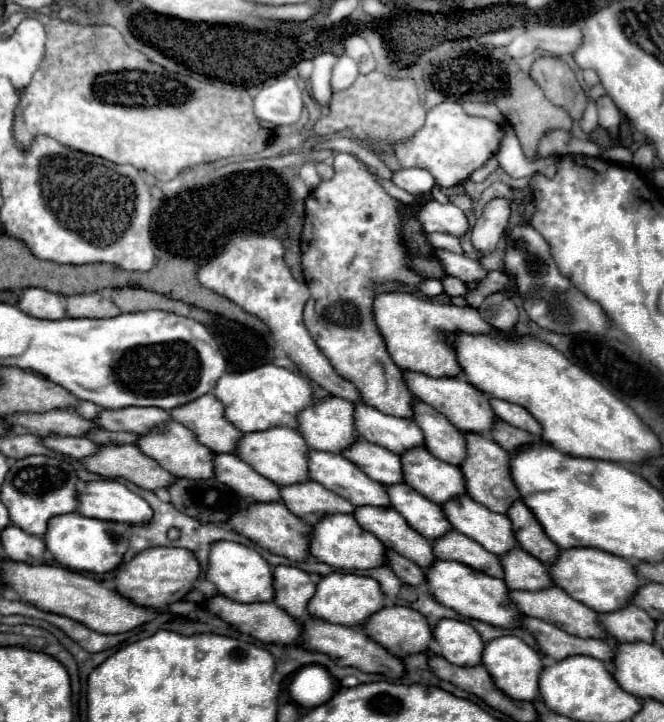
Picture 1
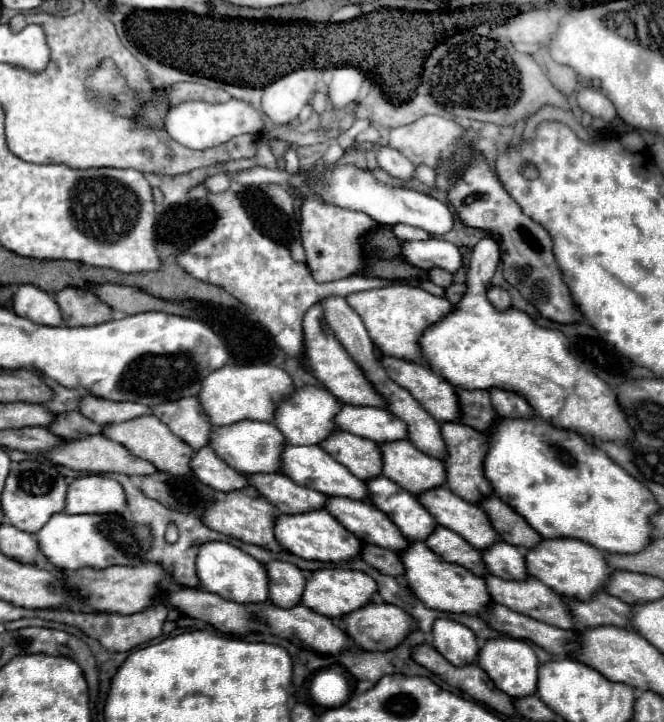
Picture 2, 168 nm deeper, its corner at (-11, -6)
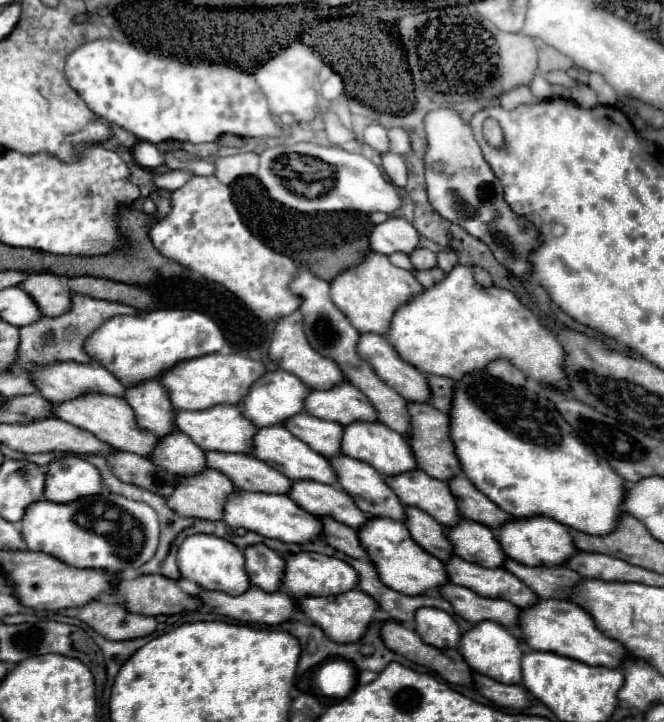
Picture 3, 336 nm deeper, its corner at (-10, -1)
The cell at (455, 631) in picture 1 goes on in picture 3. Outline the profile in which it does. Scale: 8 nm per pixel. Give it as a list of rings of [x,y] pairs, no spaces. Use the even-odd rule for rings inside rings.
[[[422,607],[416,613],[416,633],[424,643],[438,649],[458,649],[458,637],[462,631],[452,615],[442,609]]]

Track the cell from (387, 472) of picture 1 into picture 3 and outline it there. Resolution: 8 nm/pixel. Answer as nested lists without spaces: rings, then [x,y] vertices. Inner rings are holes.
[[[300,413],[284,423],[286,429],[290,429],[292,435],[306,441],[316,453],[332,459],[336,455],[342,455],[342,433],[344,427],[340,423],[324,421],[308,413]]]

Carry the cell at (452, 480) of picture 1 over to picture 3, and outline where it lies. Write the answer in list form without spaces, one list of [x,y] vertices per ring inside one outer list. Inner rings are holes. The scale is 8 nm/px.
[[[352,423],[344,427],[342,453],[372,465],[378,473],[386,477],[394,477],[418,469],[418,465],[414,465],[414,457],[410,457],[410,445],[406,445],[406,437],[394,433],[392,429],[386,429],[386,425],[382,423]]]

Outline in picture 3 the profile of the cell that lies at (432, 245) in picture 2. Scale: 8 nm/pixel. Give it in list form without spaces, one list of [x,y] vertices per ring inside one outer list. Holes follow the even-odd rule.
[[[394,217],[376,225],[370,233],[370,247],[376,253],[392,255],[396,251],[410,255],[420,247],[420,233],[406,219]]]

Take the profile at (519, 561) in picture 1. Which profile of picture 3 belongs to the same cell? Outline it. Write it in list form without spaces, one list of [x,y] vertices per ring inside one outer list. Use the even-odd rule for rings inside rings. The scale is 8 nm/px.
[[[462,519],[458,525],[446,529],[446,533],[460,559],[490,569],[504,567],[508,557],[502,553],[502,545],[498,545],[498,537],[490,527]]]

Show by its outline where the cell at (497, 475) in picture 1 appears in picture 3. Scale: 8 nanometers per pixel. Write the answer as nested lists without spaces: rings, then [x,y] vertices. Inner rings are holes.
[[[408,403],[410,417],[412,417],[412,435],[408,437],[412,451],[416,455],[416,461],[422,471],[426,471],[430,477],[436,477],[440,481],[450,481],[450,477],[462,475],[460,461],[456,457],[454,443],[450,439],[450,417],[438,409],[434,409],[430,403]]]

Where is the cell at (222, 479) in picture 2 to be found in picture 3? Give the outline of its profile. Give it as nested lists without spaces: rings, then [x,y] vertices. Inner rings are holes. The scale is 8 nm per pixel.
[[[172,433],[160,437],[158,447],[154,449],[152,461],[176,475],[198,475],[208,469],[206,453],[186,437],[186,433]]]

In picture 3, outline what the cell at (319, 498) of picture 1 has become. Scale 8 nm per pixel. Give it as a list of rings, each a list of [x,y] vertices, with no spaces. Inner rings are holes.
[[[208,451],[206,461],[208,461],[208,467],[228,475],[234,481],[234,485],[242,491],[286,493],[286,489],[290,489],[292,485],[292,481],[286,475],[278,473],[274,467],[250,455]]]

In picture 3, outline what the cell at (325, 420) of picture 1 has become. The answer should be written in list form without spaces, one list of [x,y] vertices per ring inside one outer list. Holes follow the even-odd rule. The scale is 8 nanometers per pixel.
[[[282,369],[268,371],[264,377],[260,377],[252,385],[252,389],[244,397],[240,409],[256,427],[262,427],[262,425],[284,425],[290,417],[306,411],[306,409],[302,409],[302,397],[306,397],[306,393],[310,393],[310,387],[302,385],[302,381],[298,381],[298,377],[294,377],[292,373],[286,373]]]

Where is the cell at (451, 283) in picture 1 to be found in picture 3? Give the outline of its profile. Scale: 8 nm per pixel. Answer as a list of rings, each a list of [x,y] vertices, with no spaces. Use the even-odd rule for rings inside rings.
[[[416,249],[412,255],[410,255],[412,263],[416,269],[432,269],[438,265],[438,259],[436,259],[436,253],[428,251],[428,249]]]

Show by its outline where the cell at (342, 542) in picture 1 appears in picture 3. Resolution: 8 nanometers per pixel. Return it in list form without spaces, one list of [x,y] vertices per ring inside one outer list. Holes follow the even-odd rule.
[[[238,491],[224,505],[224,523],[232,529],[242,527],[248,531],[256,531],[262,537],[278,539],[282,543],[302,545],[322,539],[318,537],[318,517],[314,517],[312,513],[302,513],[302,509],[298,509],[298,505],[294,505],[294,501],[290,501],[290,497],[286,495]]]

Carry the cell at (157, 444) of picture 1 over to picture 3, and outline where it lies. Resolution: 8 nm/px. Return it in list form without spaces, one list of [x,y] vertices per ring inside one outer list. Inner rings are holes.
[[[82,395],[74,401],[58,403],[54,411],[58,419],[94,433],[100,441],[112,445],[116,451],[130,451],[142,457],[150,457],[150,449],[158,445],[158,437],[154,437],[154,433],[146,433],[146,429],[138,429],[138,421],[134,421],[134,411],[130,409],[130,405],[126,405],[126,401],[118,397]]]

